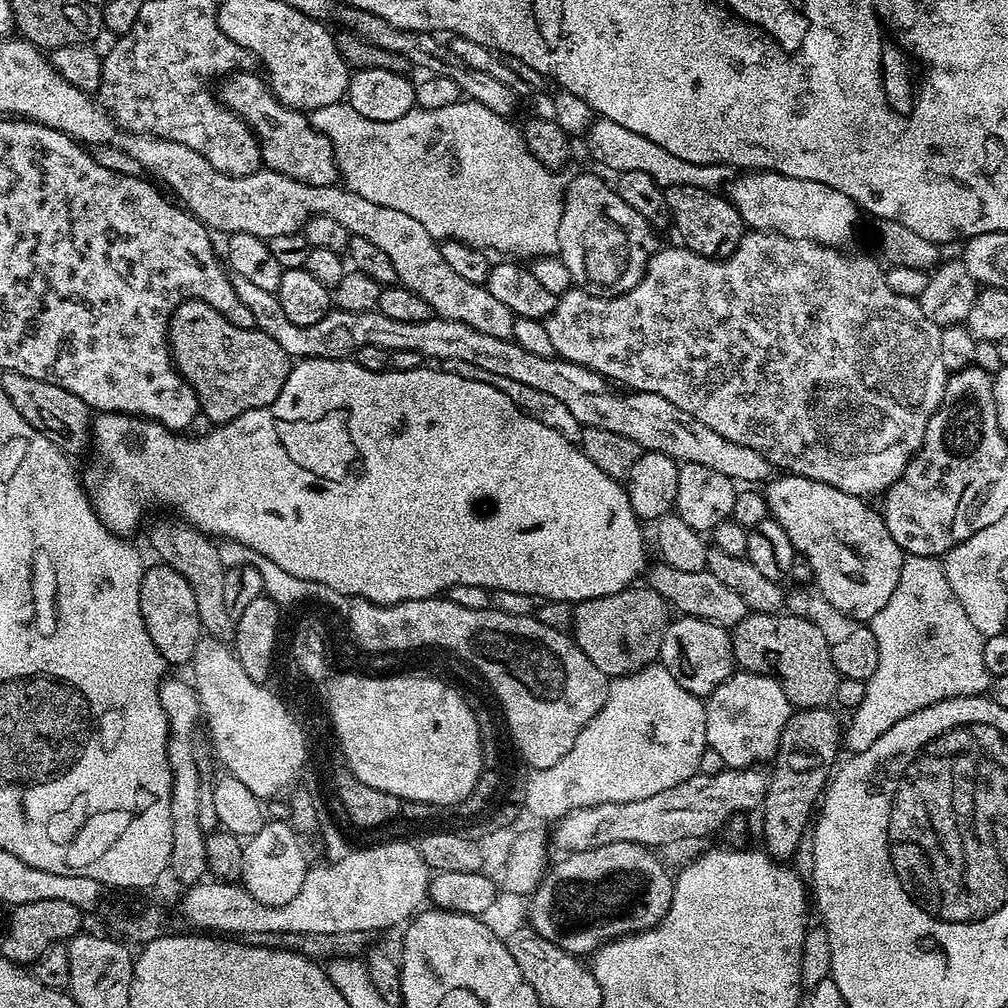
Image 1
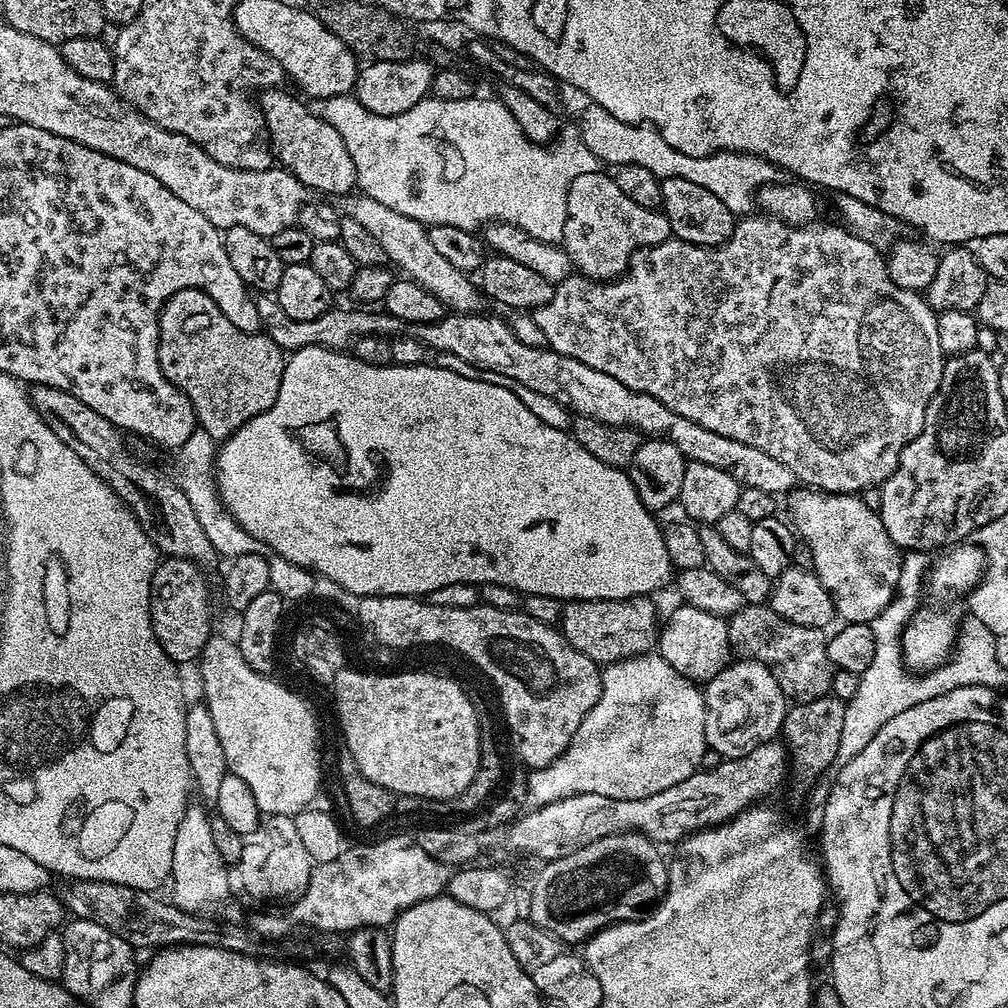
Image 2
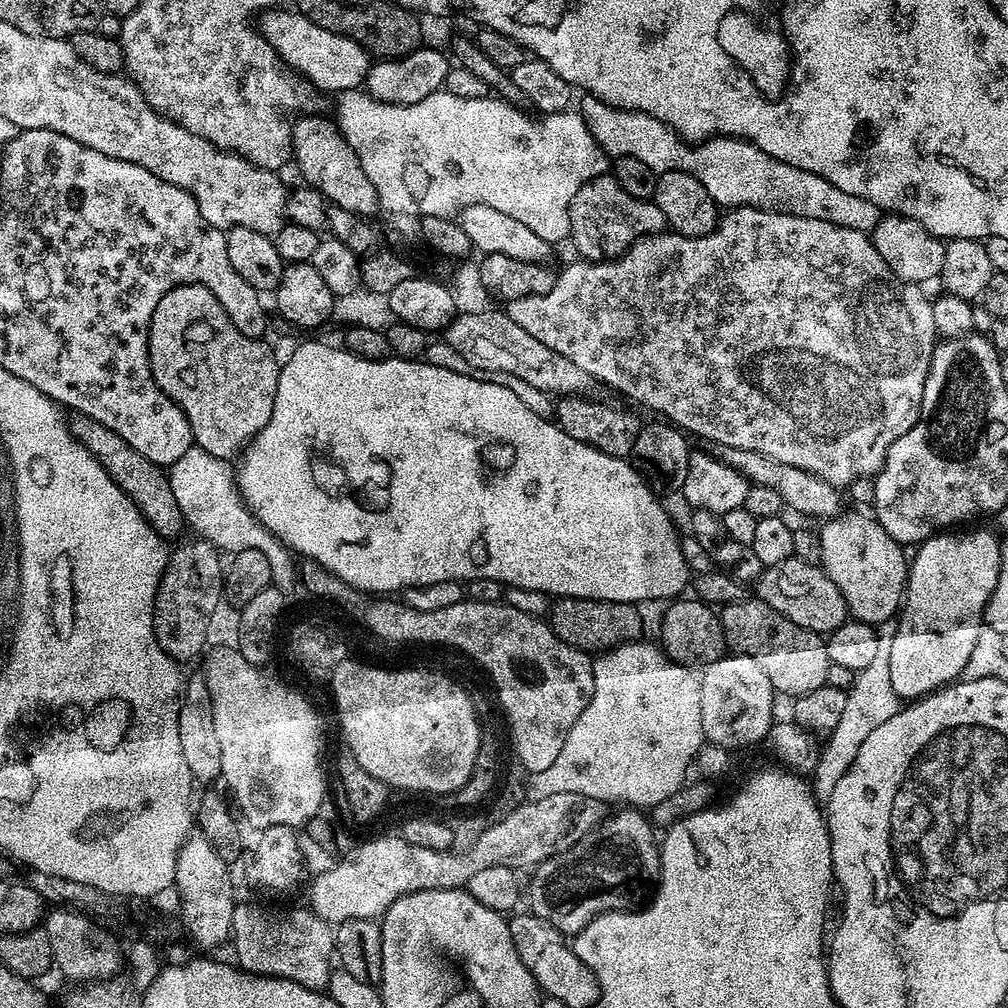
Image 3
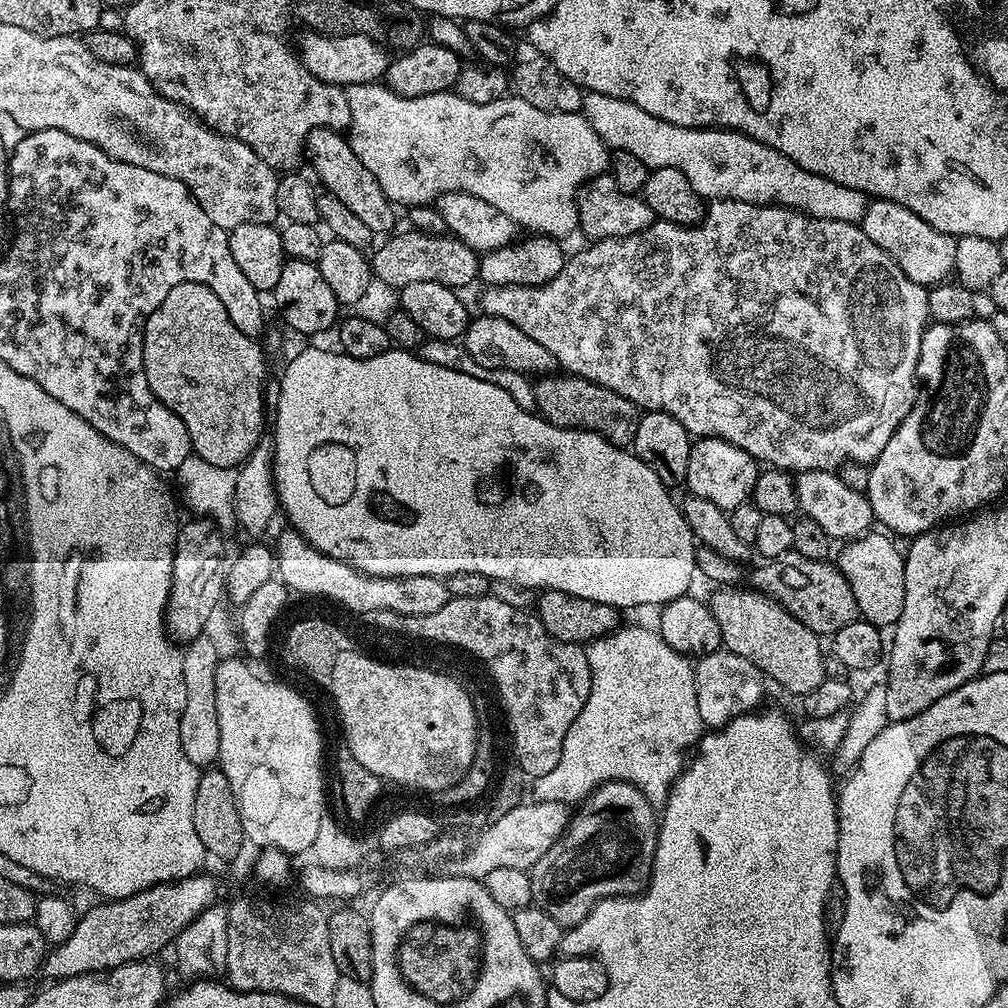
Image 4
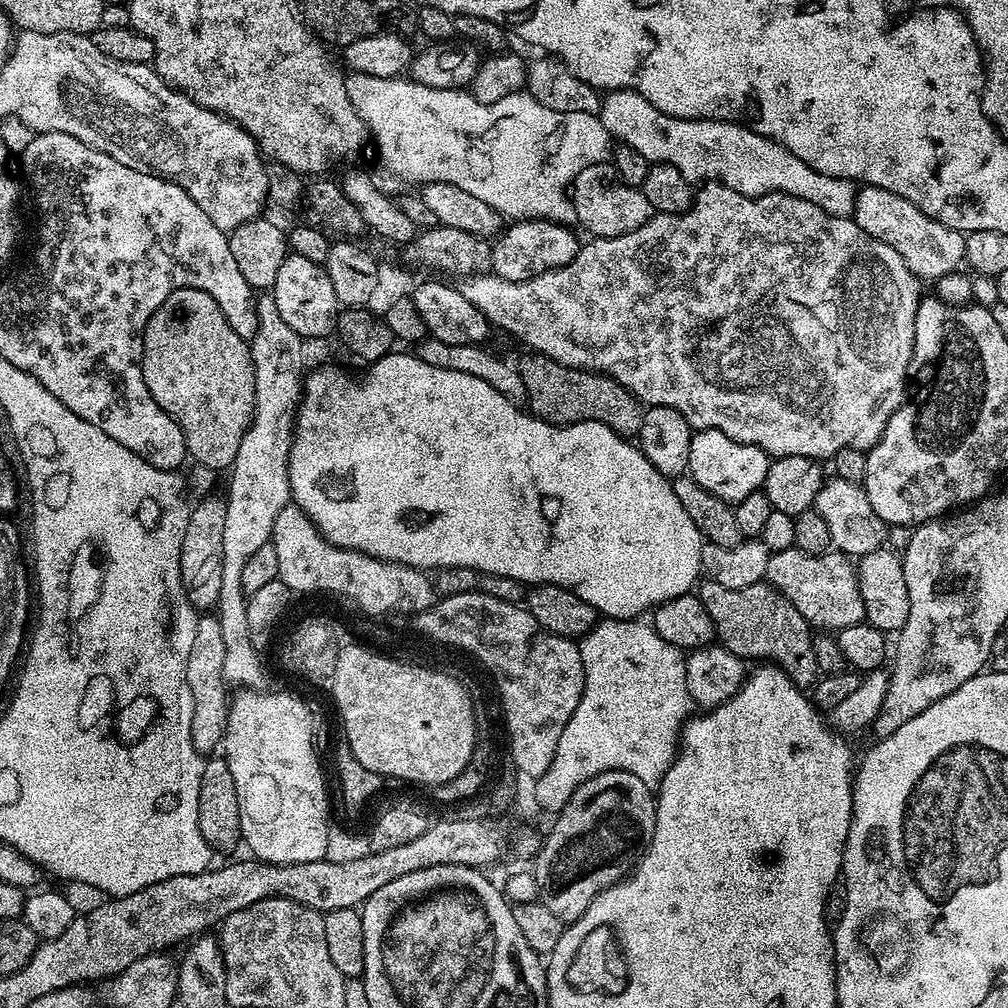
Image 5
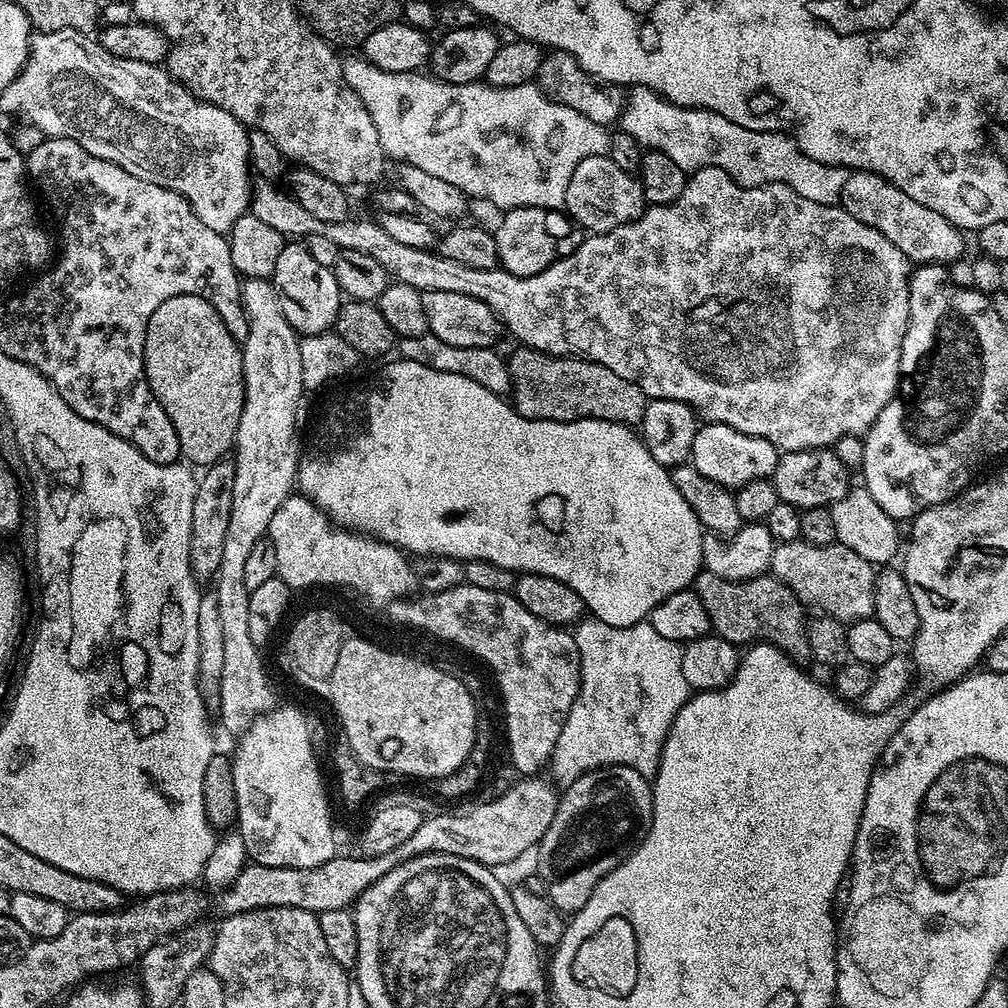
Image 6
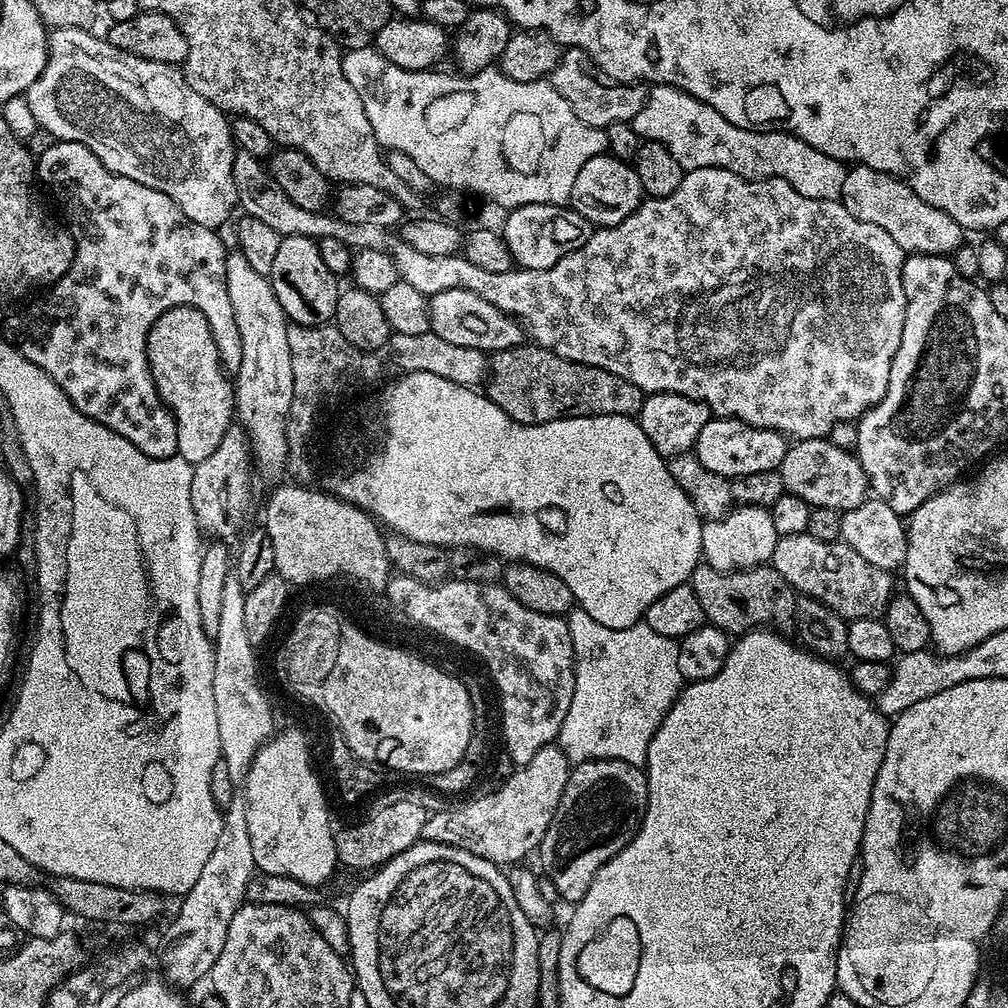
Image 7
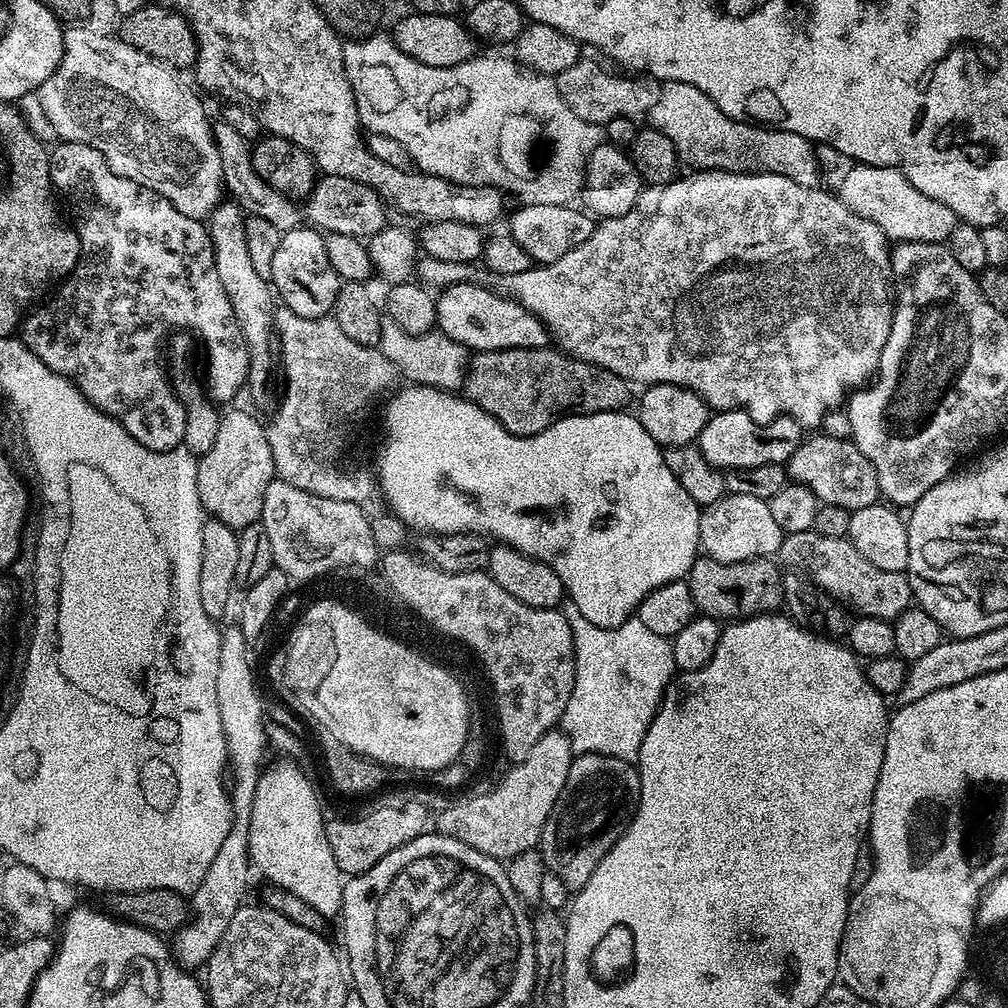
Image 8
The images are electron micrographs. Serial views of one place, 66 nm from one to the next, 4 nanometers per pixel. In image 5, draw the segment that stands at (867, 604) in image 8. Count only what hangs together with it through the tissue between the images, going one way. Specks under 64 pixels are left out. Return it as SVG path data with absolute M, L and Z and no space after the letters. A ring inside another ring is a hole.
M793 546L771 553L766 562L766 580L788 599L790 606L794 606L813 629L835 634L846 626L865 623L858 568L843 552L829 550L808 554Z

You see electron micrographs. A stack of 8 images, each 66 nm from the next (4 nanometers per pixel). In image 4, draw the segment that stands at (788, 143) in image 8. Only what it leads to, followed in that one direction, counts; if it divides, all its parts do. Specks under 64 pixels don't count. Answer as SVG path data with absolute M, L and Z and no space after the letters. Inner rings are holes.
M590 91L584 92L582 114L609 149L634 154L634 158L639 158L650 170L682 170L690 186L694 186L694 190L698 190L698 194L708 202L737 200L770 204L847 224L860 224L870 203L870 197L864 192L830 182L830 178L822 178L822 174L810 174L810 170L802 170L798 162L786 158L786 154L740 132L727 128L674 126L662 118L654 118L654 114L646 114L646 110L642 110L642 106L634 106L634 102Z

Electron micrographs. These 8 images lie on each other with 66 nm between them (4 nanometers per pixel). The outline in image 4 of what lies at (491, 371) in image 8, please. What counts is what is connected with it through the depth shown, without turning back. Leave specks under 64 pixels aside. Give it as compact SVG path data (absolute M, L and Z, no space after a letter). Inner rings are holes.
M549 374L537 379L534 387L536 412L542 414L548 423L559 428L579 428L581 432L597 432L619 448L628 448L634 442L642 412L634 402L630 402L630 398L622 398L622 394L606 386L571 374Z

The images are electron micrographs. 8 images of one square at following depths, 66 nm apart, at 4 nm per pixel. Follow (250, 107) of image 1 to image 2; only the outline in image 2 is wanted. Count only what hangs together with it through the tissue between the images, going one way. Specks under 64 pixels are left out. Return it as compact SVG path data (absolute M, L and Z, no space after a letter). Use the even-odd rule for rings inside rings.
M283 87L268 88L258 96L260 116L268 127L268 143L272 146L275 163L294 178L298 178L298 182L302 182L302 186L306 186L313 193L322 194L318 192L325 192L324 196L328 198L349 195L356 188L356 171L353 159L350 158L349 151L346 150L346 144L342 142L342 136L338 134L338 130L334 126L330 126L330 122L324 120L323 115L316 113L315 116L303 104L305 101L299 95L291 96L290 93L284 91Z

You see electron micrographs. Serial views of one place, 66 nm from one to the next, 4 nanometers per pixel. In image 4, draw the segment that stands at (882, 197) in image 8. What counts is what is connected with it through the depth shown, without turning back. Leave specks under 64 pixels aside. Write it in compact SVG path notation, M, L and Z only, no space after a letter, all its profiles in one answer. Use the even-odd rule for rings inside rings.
M873 199L864 210L862 227L866 238L870 238L874 246L882 246L882 250L894 258L898 270L902 270L910 282L931 286L943 284L953 275L957 237L934 230L930 222L922 222L922 218L918 218L918 214L914 214L914 210L905 204Z

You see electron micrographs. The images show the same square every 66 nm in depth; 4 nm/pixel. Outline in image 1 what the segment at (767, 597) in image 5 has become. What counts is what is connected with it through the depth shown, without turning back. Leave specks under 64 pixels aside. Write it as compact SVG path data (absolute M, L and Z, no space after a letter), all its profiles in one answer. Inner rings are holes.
M749 612L730 632L733 661L743 671L774 677L782 686L782 690L788 701L791 702L793 709L796 710L825 707L833 699L838 681L836 667L832 661L830 636L827 636L814 621L804 619L808 618L800 614Z

